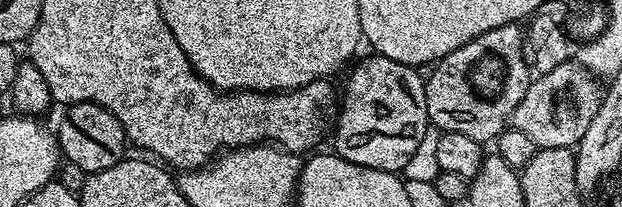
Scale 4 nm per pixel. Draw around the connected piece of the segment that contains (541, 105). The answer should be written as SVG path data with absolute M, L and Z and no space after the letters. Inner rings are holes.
M568 59L561 67L553 67L553 71L540 73L532 80L529 91L525 91L521 103L513 111L509 122L510 128L522 131L533 139L536 149L561 147L571 149L578 146L581 135L593 123L597 108L603 100L604 90L594 73L590 73L578 60Z

